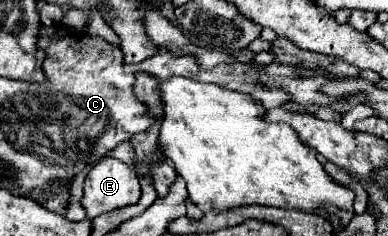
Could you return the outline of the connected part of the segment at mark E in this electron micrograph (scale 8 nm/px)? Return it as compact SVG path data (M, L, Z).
M102 158L84 182L80 204L86 210L86 218L94 220L100 214L136 204L138 200L140 184L132 166L114 158Z

